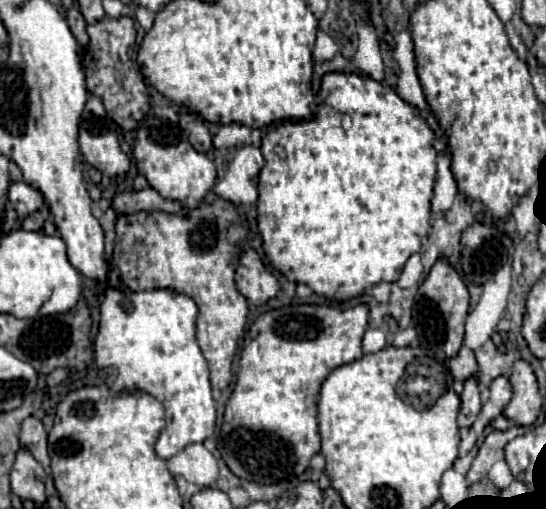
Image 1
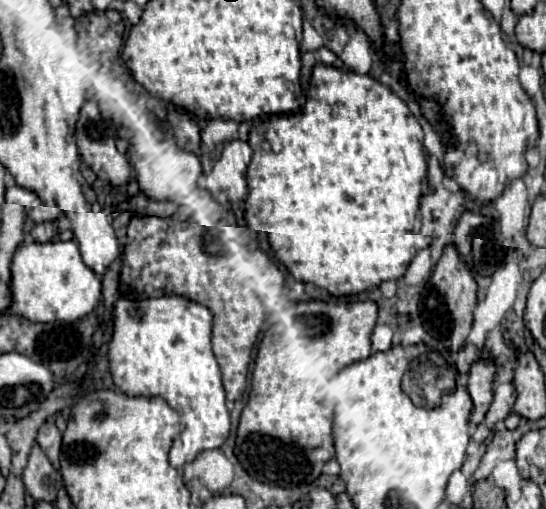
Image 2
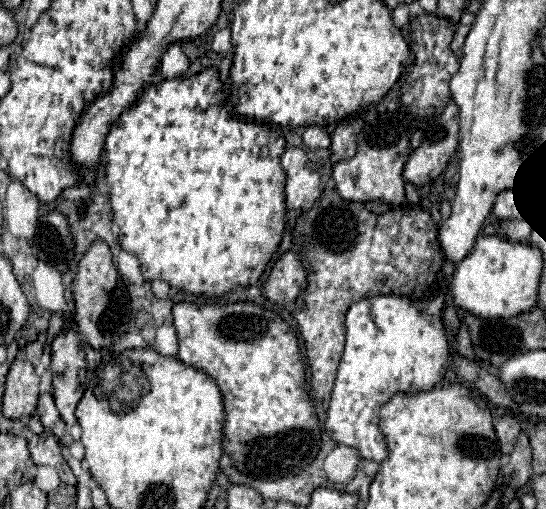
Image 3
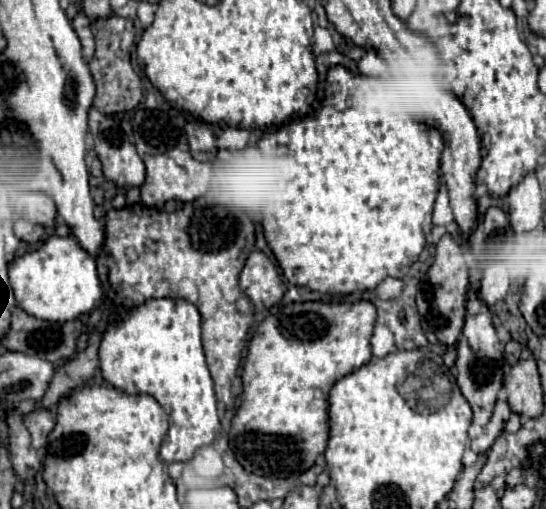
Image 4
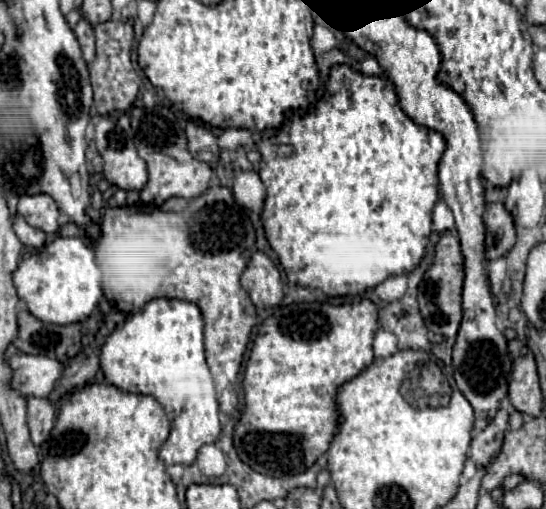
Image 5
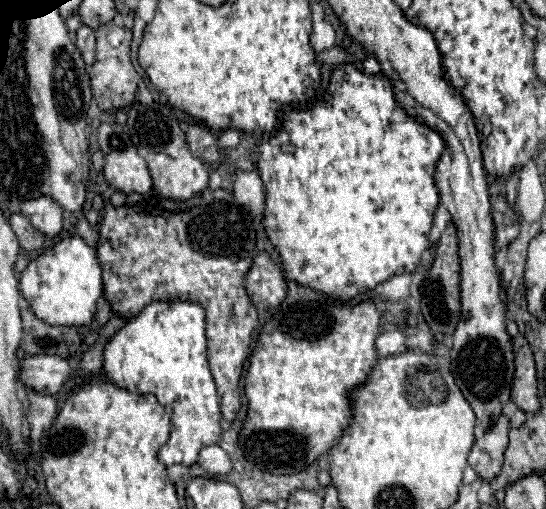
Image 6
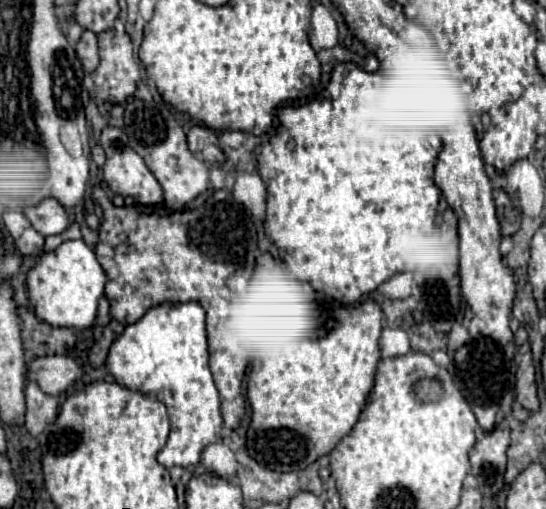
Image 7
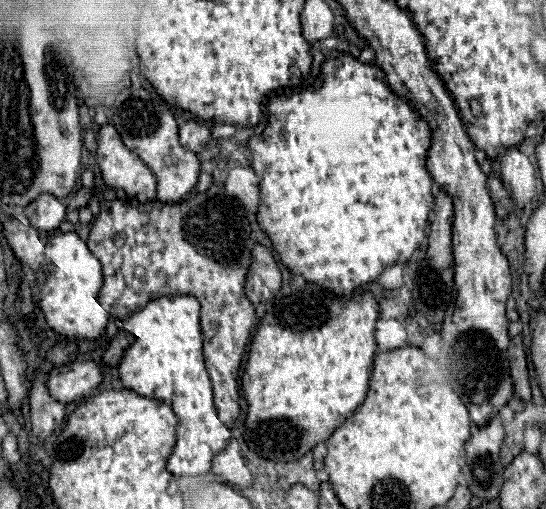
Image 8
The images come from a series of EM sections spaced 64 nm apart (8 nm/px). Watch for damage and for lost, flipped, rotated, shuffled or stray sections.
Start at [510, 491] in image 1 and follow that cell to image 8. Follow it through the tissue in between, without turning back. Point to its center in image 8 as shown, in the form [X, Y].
[527, 485]

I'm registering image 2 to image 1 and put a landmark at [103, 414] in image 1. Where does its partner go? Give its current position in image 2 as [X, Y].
[116, 419]

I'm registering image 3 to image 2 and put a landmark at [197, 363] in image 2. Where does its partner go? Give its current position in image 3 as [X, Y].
[361, 358]

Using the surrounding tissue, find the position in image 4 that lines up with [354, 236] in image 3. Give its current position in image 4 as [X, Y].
[191, 236]

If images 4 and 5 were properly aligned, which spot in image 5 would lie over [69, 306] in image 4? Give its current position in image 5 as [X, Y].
[69, 306]

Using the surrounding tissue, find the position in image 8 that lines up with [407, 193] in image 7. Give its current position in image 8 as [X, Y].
[399, 185]

